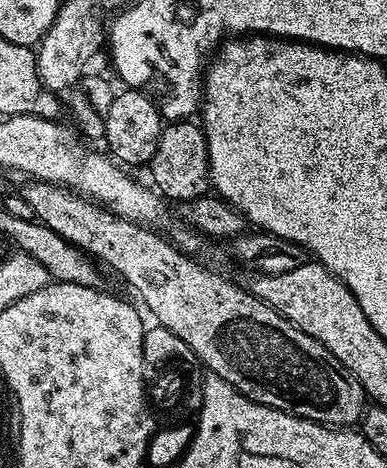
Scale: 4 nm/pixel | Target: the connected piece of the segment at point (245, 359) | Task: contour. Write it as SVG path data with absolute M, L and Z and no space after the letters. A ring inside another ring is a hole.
M32 179L23 184L26 185L20 188L20 195L28 206L32 206L35 217L56 230L60 238L103 265L108 264L116 275L123 276L146 303L145 311L150 311L157 323L172 330L176 338L188 342L199 361L205 367L207 364L223 385L235 388L238 395L245 396L247 401L263 404L276 412L287 412L300 420L311 420L318 425L349 429L350 424L357 425L361 421L362 413L368 407L368 397L357 378L323 344L316 342L316 338L304 334L304 330L285 320L272 305L253 296L249 287L242 285L241 288L228 277L197 264L193 255L183 252L167 237L166 241L160 233L154 232L158 230L153 227L115 216L109 208L95 204L87 196L81 196L62 184Z

